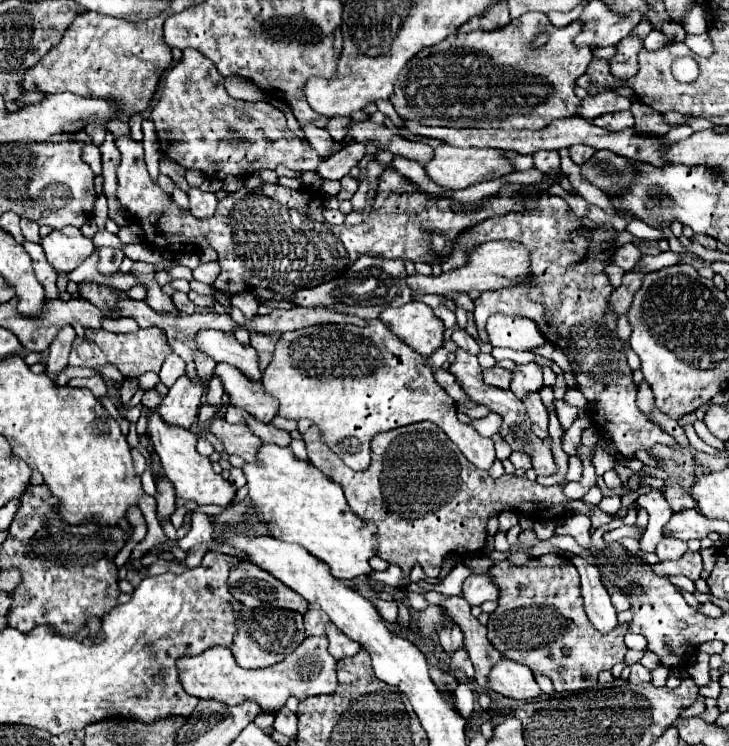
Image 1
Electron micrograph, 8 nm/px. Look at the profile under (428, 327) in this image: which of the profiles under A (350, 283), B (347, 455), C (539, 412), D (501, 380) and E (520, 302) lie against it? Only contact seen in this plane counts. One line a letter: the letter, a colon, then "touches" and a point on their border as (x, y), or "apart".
A: touches (394, 306)
B: touches (405, 342)
C: apart
D: apart
E: apart

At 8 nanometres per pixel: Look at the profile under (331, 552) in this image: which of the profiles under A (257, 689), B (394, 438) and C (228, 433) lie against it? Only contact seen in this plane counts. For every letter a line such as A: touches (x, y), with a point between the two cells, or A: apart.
A: apart
B: touches (347, 502)
C: touches (256, 455)

